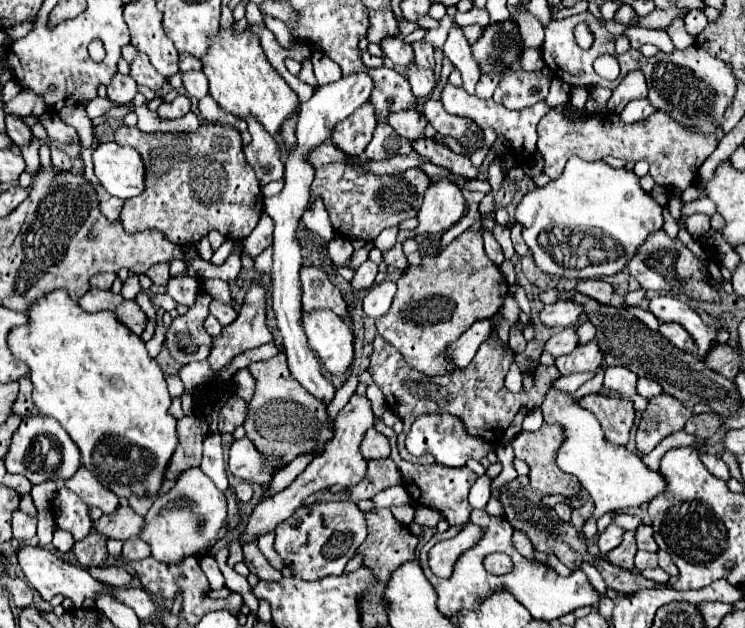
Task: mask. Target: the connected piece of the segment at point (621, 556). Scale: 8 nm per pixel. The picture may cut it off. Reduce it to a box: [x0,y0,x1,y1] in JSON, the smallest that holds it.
[607,532,637,570]

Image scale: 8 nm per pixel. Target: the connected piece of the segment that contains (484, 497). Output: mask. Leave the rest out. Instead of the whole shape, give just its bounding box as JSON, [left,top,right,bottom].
[469,474,491,510]

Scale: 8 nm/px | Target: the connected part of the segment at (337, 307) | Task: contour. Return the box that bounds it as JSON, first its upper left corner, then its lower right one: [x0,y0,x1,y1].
[301,266,353,328]

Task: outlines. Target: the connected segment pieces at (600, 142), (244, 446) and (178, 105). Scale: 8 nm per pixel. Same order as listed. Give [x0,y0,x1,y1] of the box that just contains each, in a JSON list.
[[537,110,717,190],[227,438,279,484],[157,96,191,118]]

